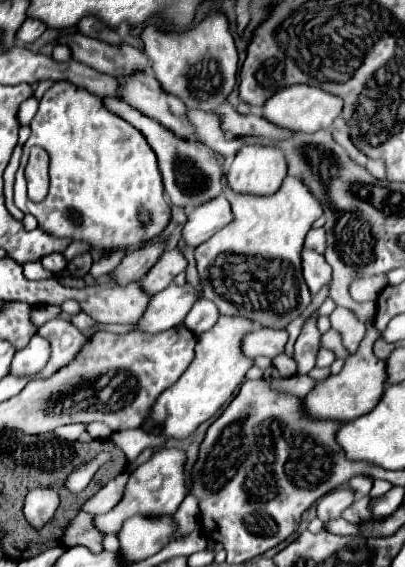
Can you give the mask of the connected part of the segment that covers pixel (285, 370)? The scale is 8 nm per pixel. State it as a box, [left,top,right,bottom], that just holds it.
[271,354,295,376]

